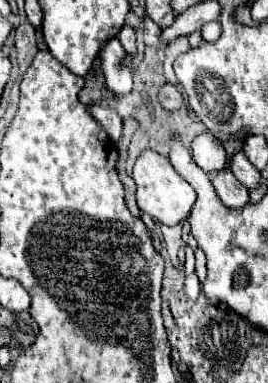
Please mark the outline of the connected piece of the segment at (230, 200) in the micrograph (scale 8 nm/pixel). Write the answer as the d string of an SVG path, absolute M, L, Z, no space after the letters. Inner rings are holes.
M229 168L217 172L213 178L211 178L221 202L227 206L227 208L243 208L247 202L249 202L249 192L247 188L231 174Z

